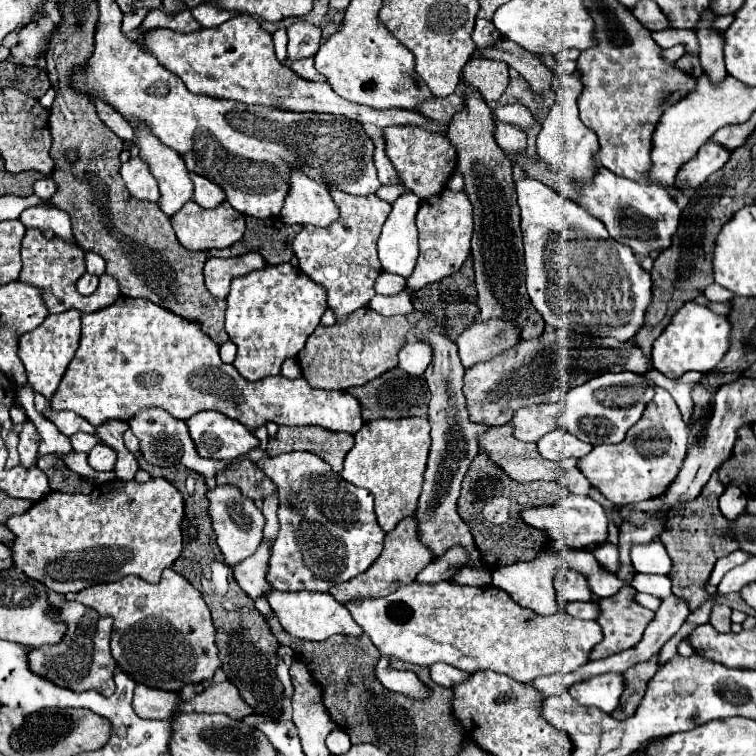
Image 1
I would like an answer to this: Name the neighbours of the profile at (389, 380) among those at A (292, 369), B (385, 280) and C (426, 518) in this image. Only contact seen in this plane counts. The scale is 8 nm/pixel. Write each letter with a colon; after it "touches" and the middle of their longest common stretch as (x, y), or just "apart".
A: apart
B: apart
C: touches (429, 395)

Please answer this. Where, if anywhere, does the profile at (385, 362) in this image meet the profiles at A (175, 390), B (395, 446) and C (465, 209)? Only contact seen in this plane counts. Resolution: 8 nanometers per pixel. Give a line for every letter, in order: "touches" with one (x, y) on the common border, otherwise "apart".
A: touches (321, 388)
B: apart
C: touches (385, 314)

